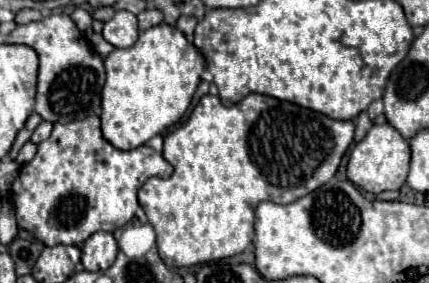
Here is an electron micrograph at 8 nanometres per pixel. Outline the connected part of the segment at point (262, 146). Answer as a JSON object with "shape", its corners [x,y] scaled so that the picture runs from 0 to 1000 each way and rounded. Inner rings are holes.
{"shape":[[[585,329],[576,336],[566,357],[538,371],[538,378],[524,378],[510,343],[497,343],[497,336],[478,336],[464,371],[445,392],[441,420],[413,449],[408,463],[399,463],[389,484],[385,484],[385,519],[380,519],[380,555],[403,583],[403,618],[389,625],[389,633],[347,633],[329,668],[324,668],[324,724],[333,731],[347,788],[357,795],[361,823],[366,823],[366,873],[371,873],[371,901],[380,915],[380,929],[389,943],[450,943],[450,936],[469,936],[469,929],[483,929],[483,922],[506,922],[506,915],[524,915],[524,908],[543,908],[543,901],[557,901],[566,894],[580,859],[590,852],[594,830],[592,784],[594,784],[594,731],[608,717],[608,710],[636,710],[636,717],[683,717],[711,689],[720,689],[725,675],[734,675],[739,661],[748,661],[753,647],[762,647],[781,611],[786,611],[786,590],[809,534],[809,519],[818,512],[823,498],[823,428],[781,428],[772,413],[758,413],[748,399],[734,399],[734,392],[720,392],[720,385],[706,385],[688,364],[674,364],[674,357],[650,357],[650,350],[636,350],[636,343],[622,343],[622,336],[604,336],[604,329]]]}

